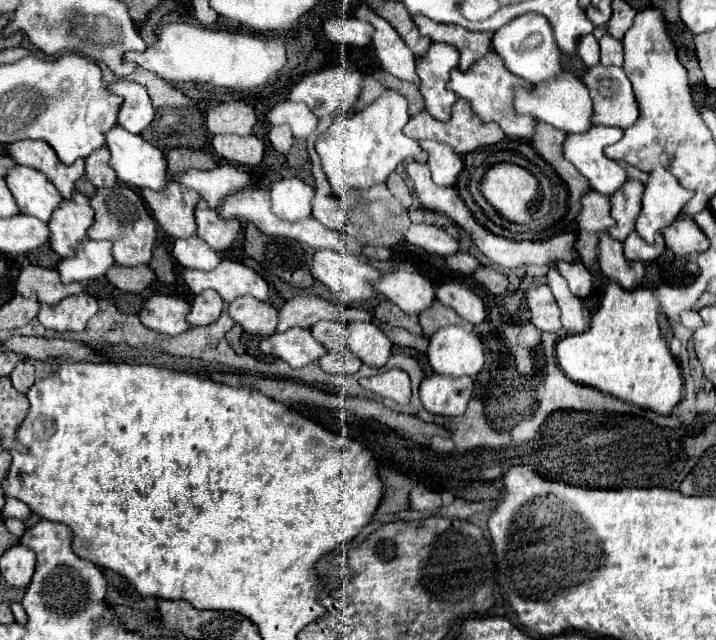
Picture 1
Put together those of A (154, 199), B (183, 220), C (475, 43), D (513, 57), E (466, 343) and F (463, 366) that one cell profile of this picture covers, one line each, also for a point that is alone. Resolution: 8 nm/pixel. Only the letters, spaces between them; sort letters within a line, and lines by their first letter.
A B
C
D
E F

